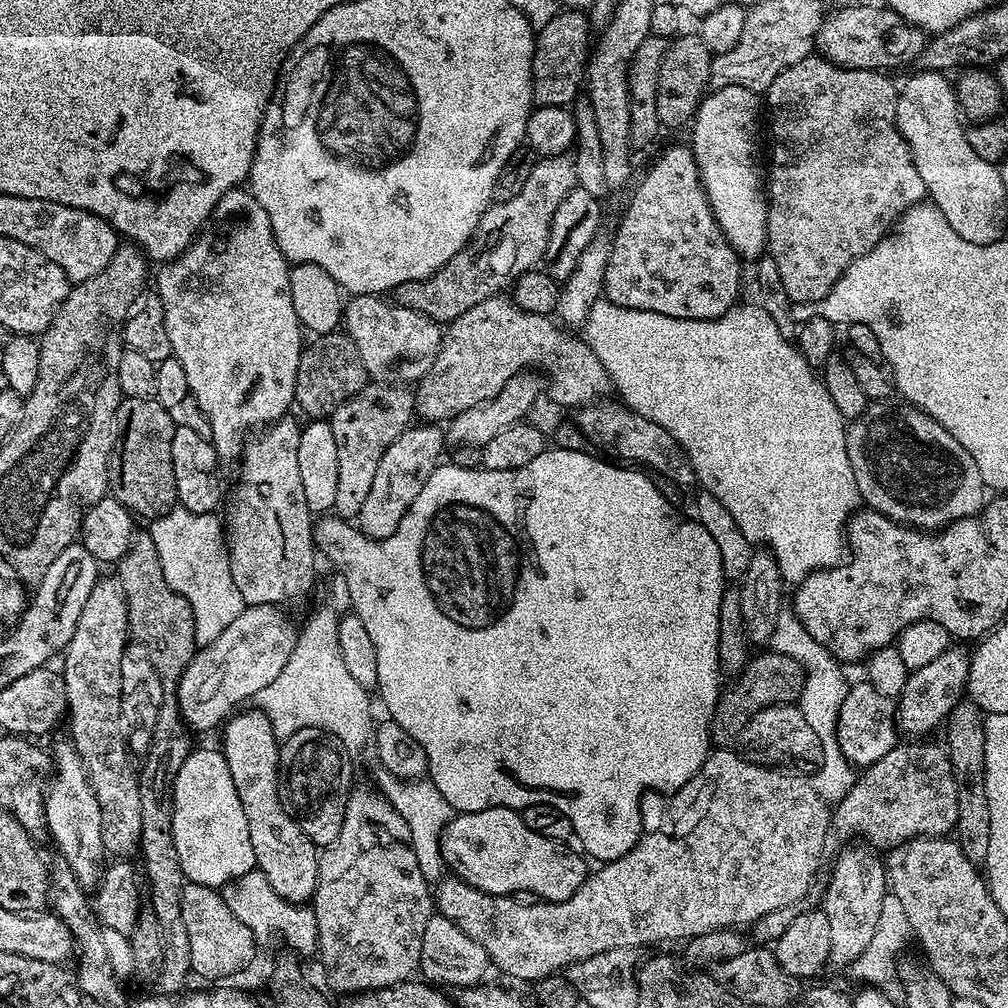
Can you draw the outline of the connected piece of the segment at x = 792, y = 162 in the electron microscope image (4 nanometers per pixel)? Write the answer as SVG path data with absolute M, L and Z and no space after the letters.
M811 54L782 70L766 91L766 116L772 119L772 169L766 172L766 252L778 266L788 299L797 305L825 300L848 263L869 252L909 204L925 199L922 177L896 125L898 88L888 76L884 70L844 68Z

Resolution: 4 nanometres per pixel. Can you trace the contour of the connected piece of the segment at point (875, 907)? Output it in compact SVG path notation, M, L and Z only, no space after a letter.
M856 842L836 860L836 869L828 880L822 907L830 918L830 952L828 959L834 965L849 966L866 949L882 909L886 891L886 864L881 853L867 842Z

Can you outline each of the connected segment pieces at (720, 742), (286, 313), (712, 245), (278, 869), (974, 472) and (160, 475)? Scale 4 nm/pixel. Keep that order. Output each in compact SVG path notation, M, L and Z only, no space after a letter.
M769 650L761 656L753 655L743 670L735 677L732 685L725 687L716 701L712 719L712 742L716 746L732 746L740 739L740 731L758 714L758 710L775 704L791 704L799 701L804 685L804 667L794 658L786 658Z
M237 186L231 188L226 194L222 194L222 198L214 206L206 227L192 241L190 247L181 256L176 257L175 260L167 261L161 268L164 269L157 276L155 273L154 276L154 290L160 296L162 302L162 314L166 318L166 334L170 337L172 356L182 366L182 370L186 370L186 382L188 383L191 399L196 399L201 414L208 419L209 429L207 428L207 431L210 433L212 445L216 448L217 457L224 462L232 459L235 461L241 455L249 433L253 430L263 429L278 420L285 419L289 415L288 407L292 408L294 404L295 378L298 374L302 349L302 341L300 342L302 329L298 322L298 314L294 314L290 261L284 257L274 238L270 226L270 214L266 214L266 210L262 210L262 206L255 200L247 187Z
M687 143L672 144L669 148L664 148L660 152L660 157L649 166L644 172L644 177L640 181L635 181L636 189L632 192L632 197L628 200L628 205L624 208L624 217L620 220L616 232L612 236L612 249L610 250L610 262L606 266L604 275L603 295L612 303L618 306L632 307L634 310L654 311L656 314L670 315L671 318L680 319L716 319L720 315L735 308L740 296L740 263L742 257L739 252L735 252L712 213L710 202L704 193L704 187L698 174L696 159L691 147Z
M253 710L253 712L240 712L228 716L226 723L223 725L224 744L222 743L222 751L226 758L226 766L230 766L230 778L234 778L234 790L238 790L238 799L242 801L242 810L246 810L246 822L250 826L250 846L254 846L254 858L256 859L256 868L264 875L266 882L270 882L270 886L274 886L274 894L278 894L282 898L286 898L292 904L302 904L311 901L316 895L316 879L318 878L318 866L320 865L320 857L315 844L310 842L308 835L298 826L298 822L294 822L294 818L290 818L290 814L282 806L282 798L278 794L278 786L280 785L280 745L281 741L274 734L274 726L270 722L270 718L265 712Z
M907 402L892 403L869 403L859 418L847 425L846 454L850 454L859 499L863 503L865 500L871 511L921 530L939 530L955 520L975 516L986 503L986 489L978 466L974 466L974 458L970 458L958 438L930 418L930 414Z
M124 396L121 399L114 421L114 443L110 461L110 494L122 506L126 506L133 517L145 516L148 522L157 520L172 508L177 507L176 487L170 458L170 442L174 442L174 430L177 421L172 421L173 413L164 408L153 397L134 398Z

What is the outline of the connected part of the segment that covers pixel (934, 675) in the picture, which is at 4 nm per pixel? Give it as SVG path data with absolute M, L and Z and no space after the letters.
M950 646L934 662L921 668L909 671L908 680L898 697L897 729L908 738L924 738L927 732L939 729L948 719L948 712L961 699L968 686L969 653L963 652L960 646Z

